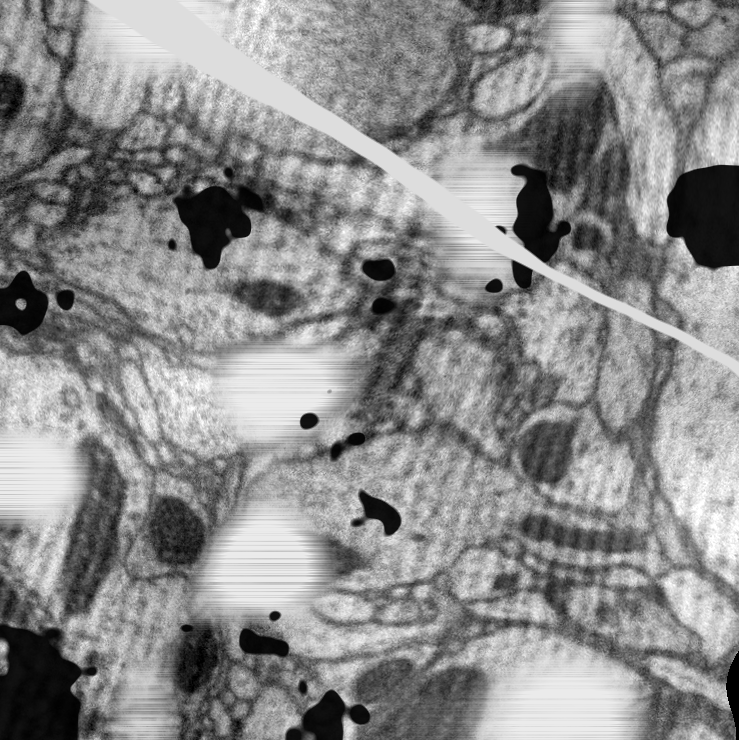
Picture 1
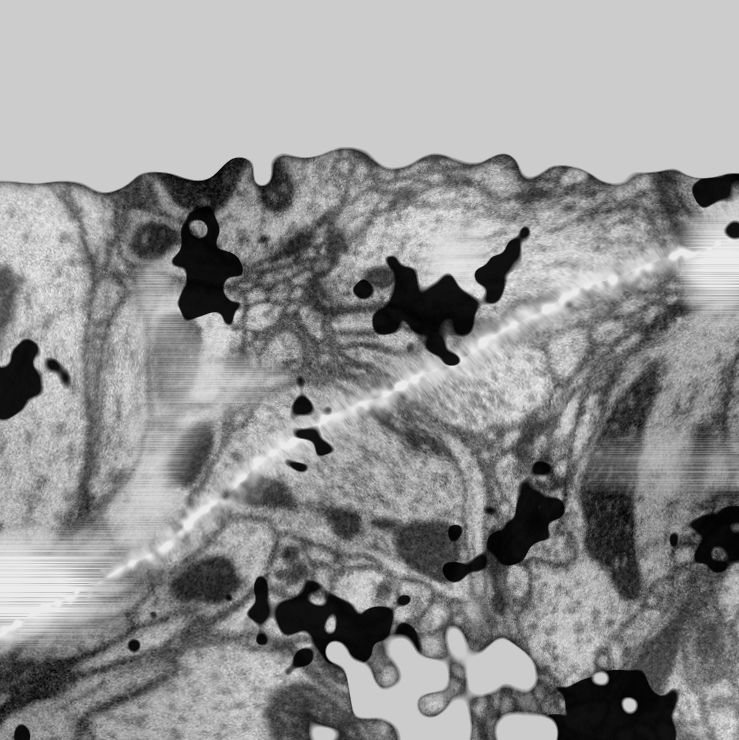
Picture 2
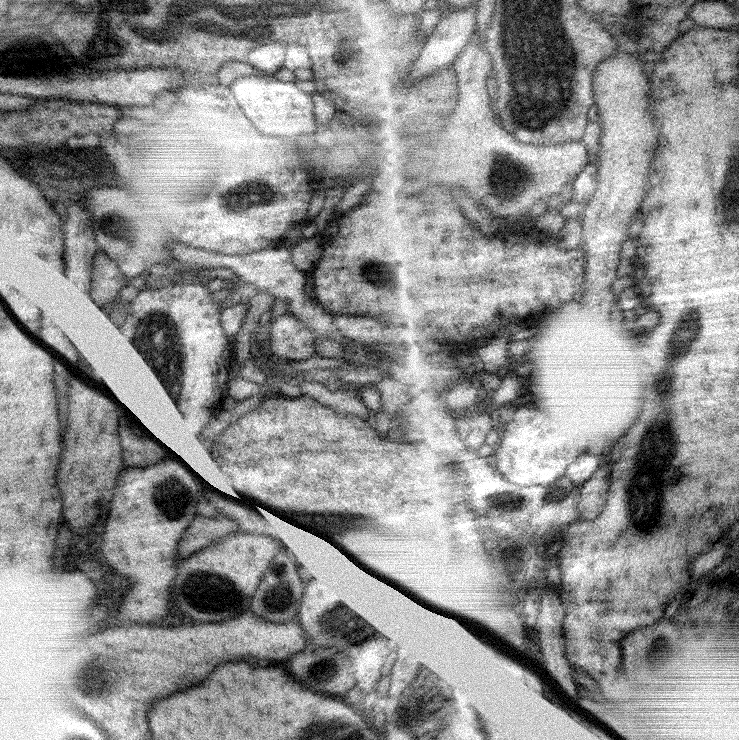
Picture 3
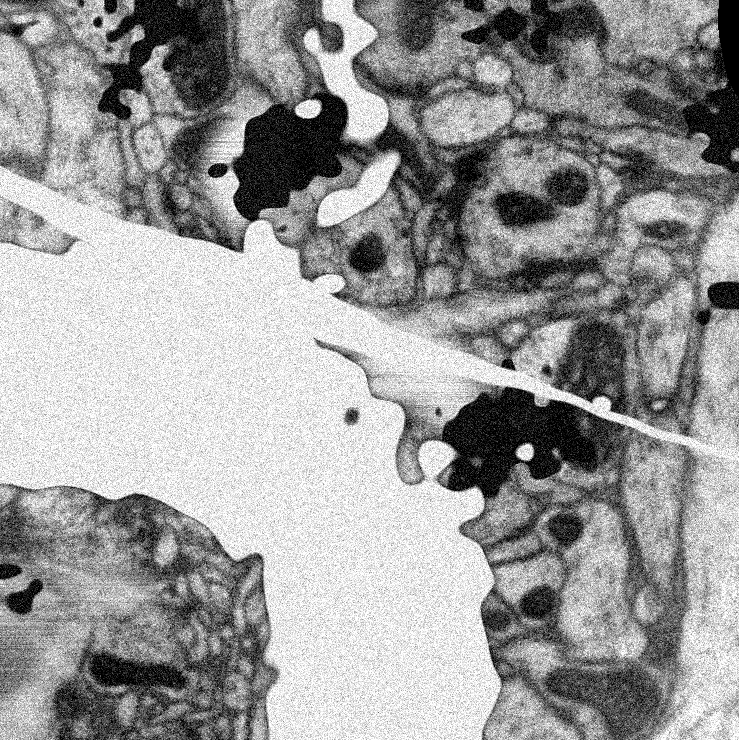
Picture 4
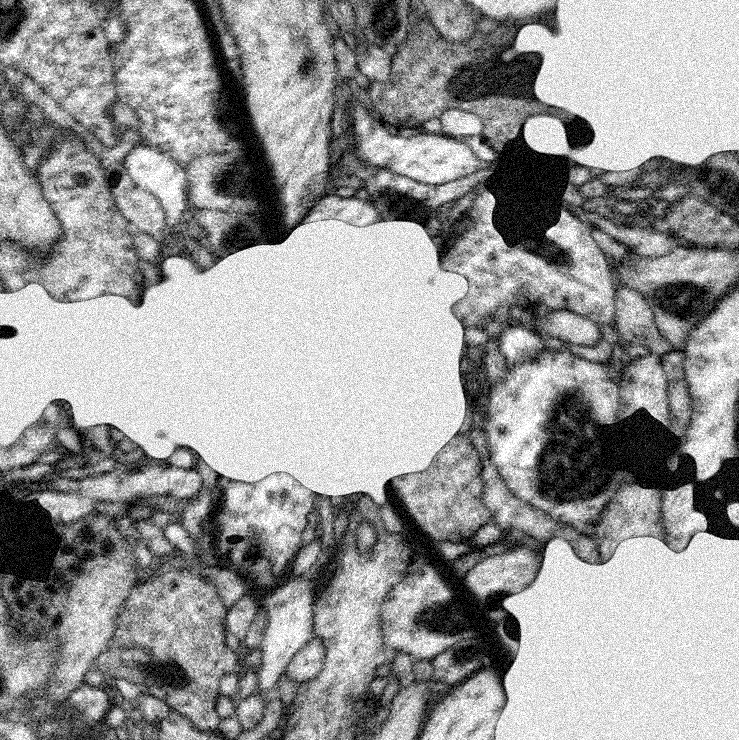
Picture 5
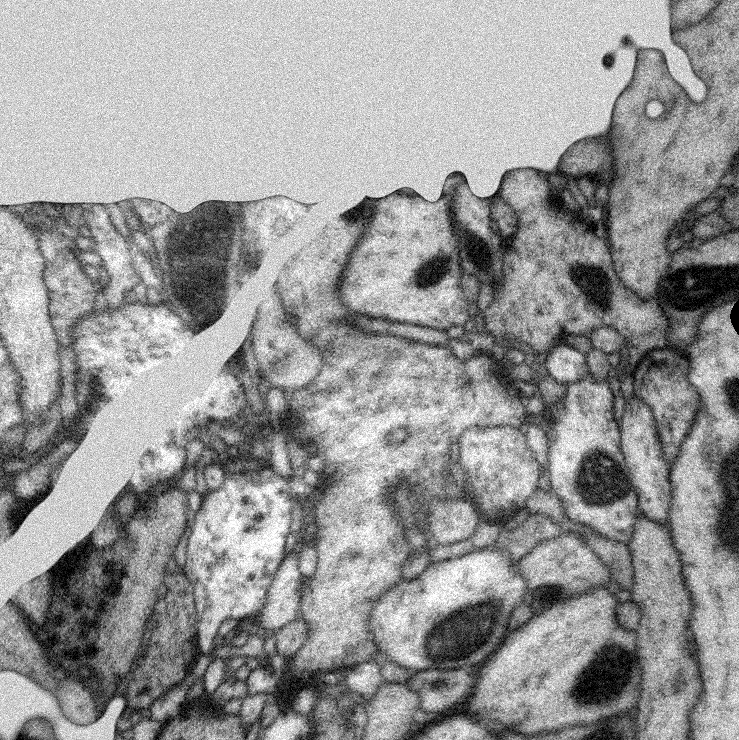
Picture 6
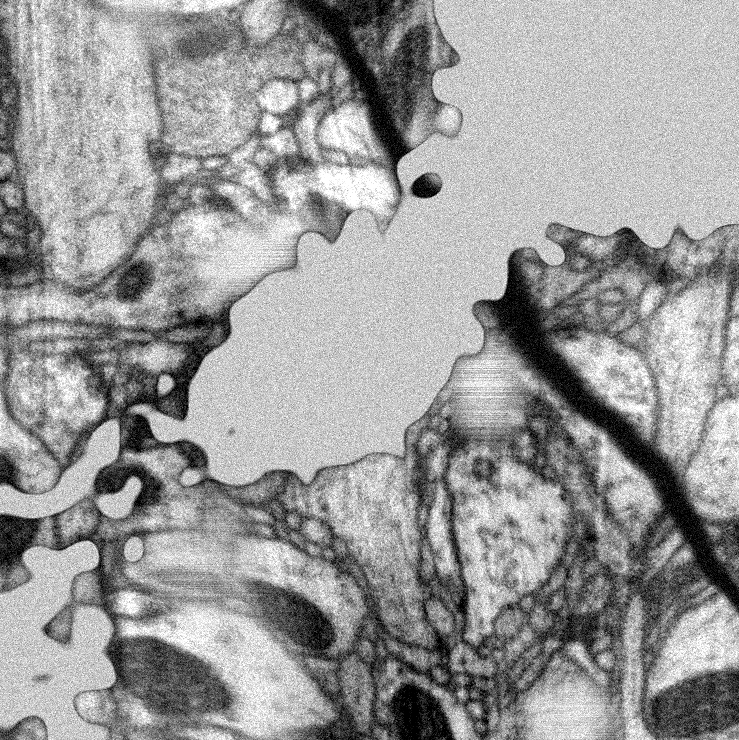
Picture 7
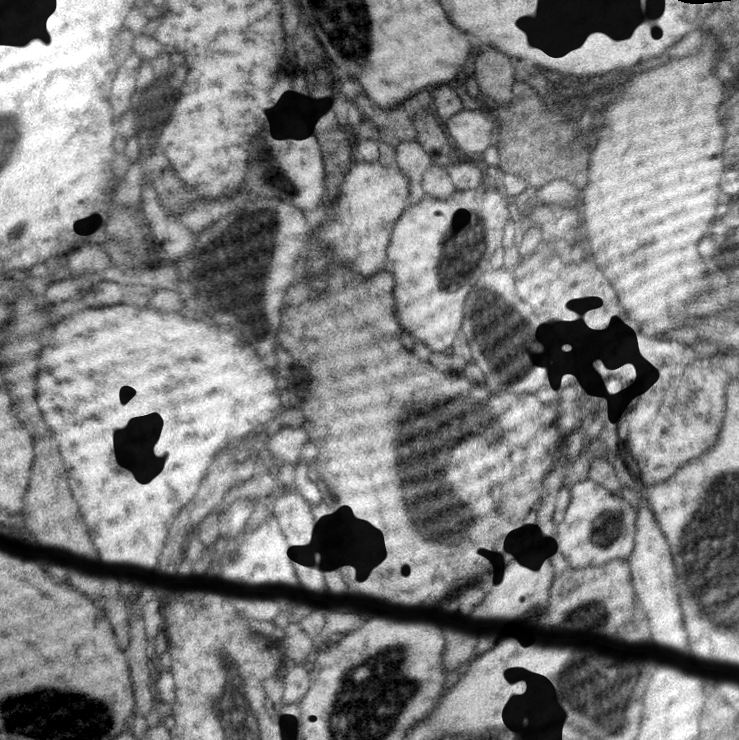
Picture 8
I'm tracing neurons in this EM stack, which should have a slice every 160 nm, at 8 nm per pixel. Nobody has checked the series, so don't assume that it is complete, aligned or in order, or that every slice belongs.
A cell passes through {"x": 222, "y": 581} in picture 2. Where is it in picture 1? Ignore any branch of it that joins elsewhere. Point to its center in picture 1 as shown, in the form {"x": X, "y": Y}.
{"x": 483, "y": 573}

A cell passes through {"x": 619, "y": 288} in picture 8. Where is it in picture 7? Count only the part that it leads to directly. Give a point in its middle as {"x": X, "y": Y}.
{"x": 88, "y": 106}

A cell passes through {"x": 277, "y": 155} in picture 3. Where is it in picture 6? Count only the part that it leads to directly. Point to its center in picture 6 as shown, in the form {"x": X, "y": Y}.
{"x": 553, "y": 277}

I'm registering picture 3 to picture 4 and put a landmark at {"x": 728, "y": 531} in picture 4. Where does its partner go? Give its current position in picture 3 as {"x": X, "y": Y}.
{"x": 13, "y": 546}

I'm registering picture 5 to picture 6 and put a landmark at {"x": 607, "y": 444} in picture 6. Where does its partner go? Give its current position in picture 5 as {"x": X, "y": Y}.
{"x": 594, "y": 449}

